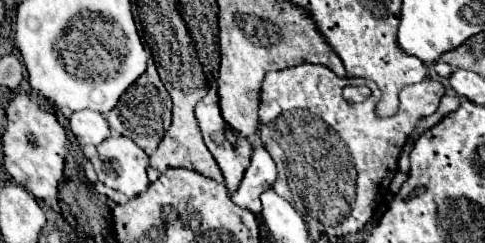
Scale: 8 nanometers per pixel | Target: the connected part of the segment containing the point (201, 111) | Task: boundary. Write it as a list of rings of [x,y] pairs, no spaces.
[[[215,83],[209,87],[207,95],[197,103],[197,107],[195,107],[195,117],[197,117],[197,121],[199,121],[199,127],[201,127],[201,133],[203,133],[203,139],[205,139],[207,149],[209,149],[211,155],[215,157],[219,169],[223,171],[225,185],[227,185],[229,193],[235,193],[235,189],[239,187],[239,183],[241,183],[241,179],[243,179],[245,169],[249,167],[253,147],[251,147],[251,143],[249,143],[239,131],[231,129],[231,127],[225,123],[225,119],[221,117],[219,97],[217,97],[217,85],[215,85]]]

